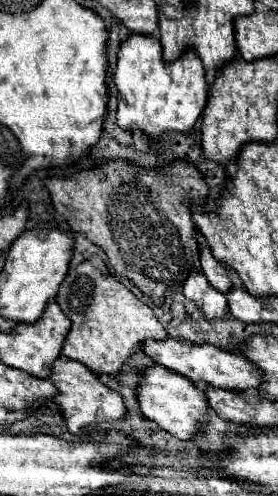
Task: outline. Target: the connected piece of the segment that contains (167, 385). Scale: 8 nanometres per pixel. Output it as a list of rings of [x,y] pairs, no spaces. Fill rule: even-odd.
[[[159,364],[143,370],[143,376],[135,388],[135,394],[139,400],[141,414],[145,418],[157,422],[163,430],[177,436],[179,440],[193,438],[197,434],[197,430],[201,430],[203,424],[207,422],[209,406],[207,406],[205,392],[197,390],[191,380],[187,380],[181,374],[175,374],[175,372],[159,366]]]

